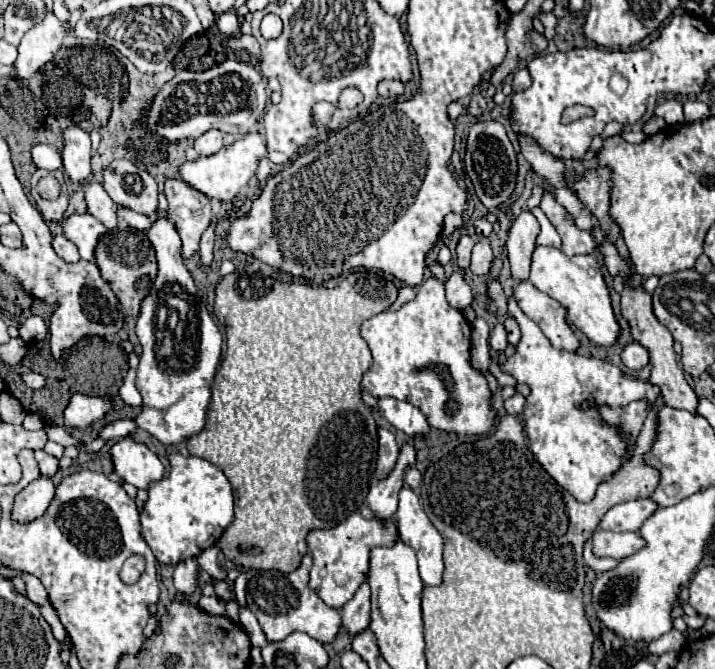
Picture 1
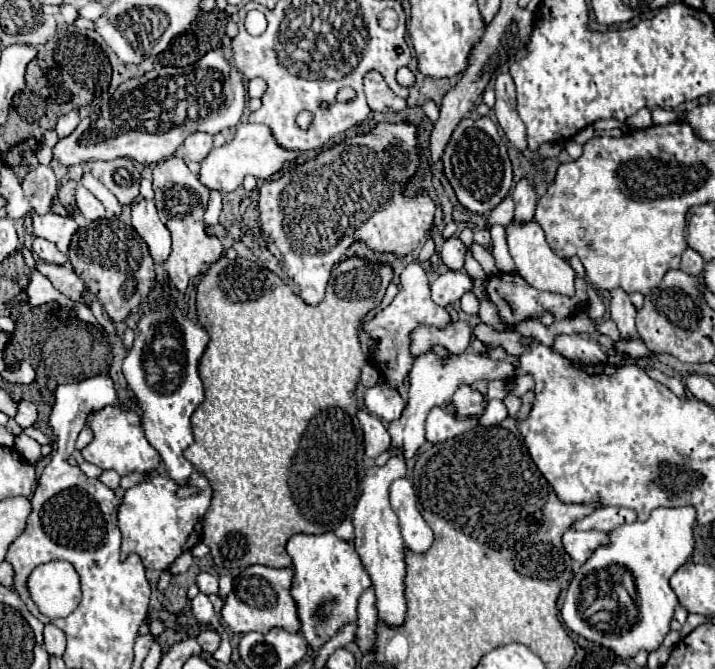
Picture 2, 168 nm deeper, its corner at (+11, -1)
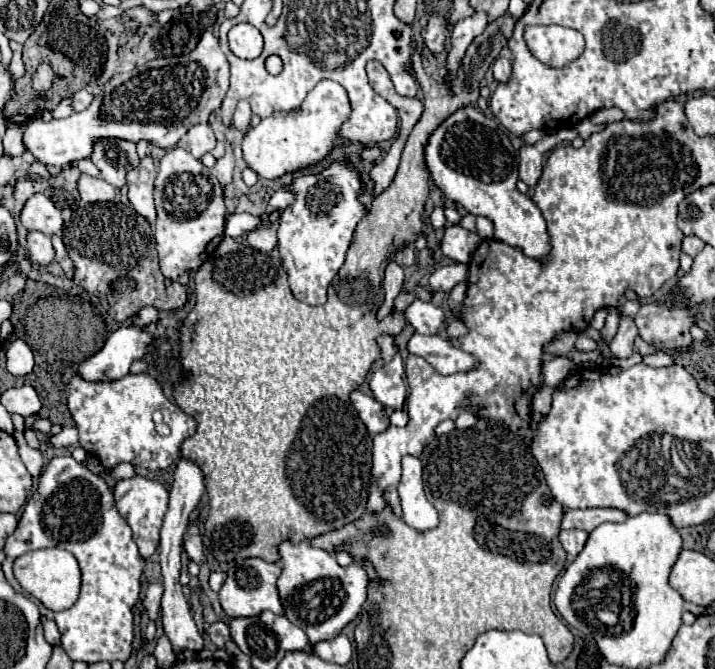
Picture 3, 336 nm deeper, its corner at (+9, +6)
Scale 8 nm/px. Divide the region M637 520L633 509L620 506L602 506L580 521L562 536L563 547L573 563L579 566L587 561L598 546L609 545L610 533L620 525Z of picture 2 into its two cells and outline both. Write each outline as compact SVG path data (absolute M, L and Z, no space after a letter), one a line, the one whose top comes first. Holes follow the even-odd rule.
M602 506L580 521L572 525L576 530L597 530L598 532L612 533L620 525L637 520L637 513L633 509L620 506Z
M570 528L562 536L562 542L573 563L579 566L589 561L598 546L609 545L610 534L597 530L582 531Z

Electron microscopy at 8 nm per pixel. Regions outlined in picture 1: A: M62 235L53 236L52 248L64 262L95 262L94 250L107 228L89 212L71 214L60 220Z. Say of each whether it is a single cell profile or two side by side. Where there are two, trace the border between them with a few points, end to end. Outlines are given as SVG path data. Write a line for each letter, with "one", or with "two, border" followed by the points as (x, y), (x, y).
A: two, border (62, 235), (67, 237), (76, 246), (81, 259)

